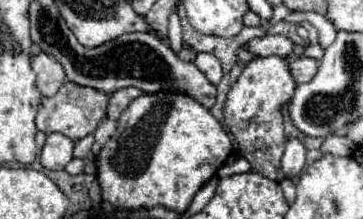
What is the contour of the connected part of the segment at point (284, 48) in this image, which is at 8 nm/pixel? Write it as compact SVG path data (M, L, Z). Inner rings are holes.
M267 34L263 38L253 38L253 42L247 44L247 48L255 56L291 56L293 54L293 42L287 36L281 34Z

